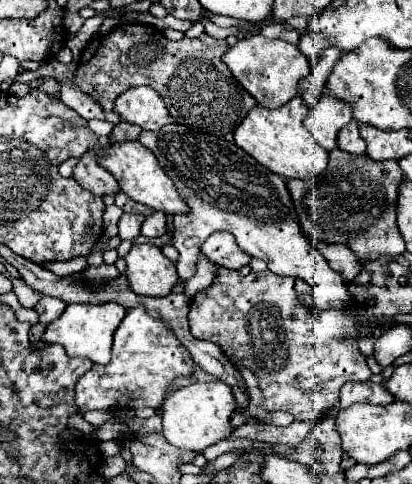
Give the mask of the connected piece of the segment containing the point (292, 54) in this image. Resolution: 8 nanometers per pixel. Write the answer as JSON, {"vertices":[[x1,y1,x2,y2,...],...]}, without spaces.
{"vertices":[[249,36,239,40,227,50,223,62,229,66,241,86,257,100,263,108,279,108,297,96,299,82,311,72,311,64,297,46,283,40,269,40,265,36]]}

